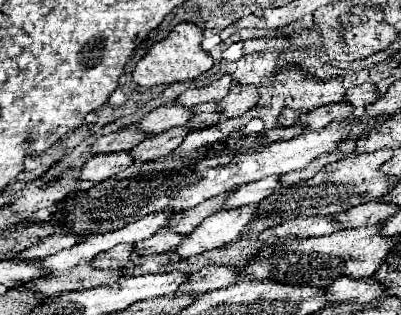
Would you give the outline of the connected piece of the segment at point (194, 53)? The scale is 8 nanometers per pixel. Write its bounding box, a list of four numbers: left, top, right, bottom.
[133,23,213,89]

